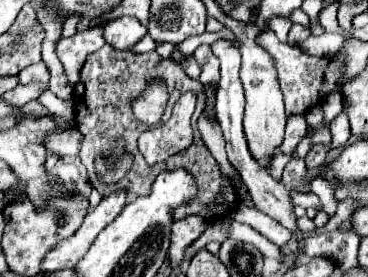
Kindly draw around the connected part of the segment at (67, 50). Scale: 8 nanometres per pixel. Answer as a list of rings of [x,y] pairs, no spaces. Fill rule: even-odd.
[[[97,26],[97,30],[85,30],[71,38],[61,38],[57,42],[57,58],[61,58],[65,74],[71,82],[79,80],[79,72],[87,56],[105,44],[105,40],[101,40],[99,30],[101,28]]]

